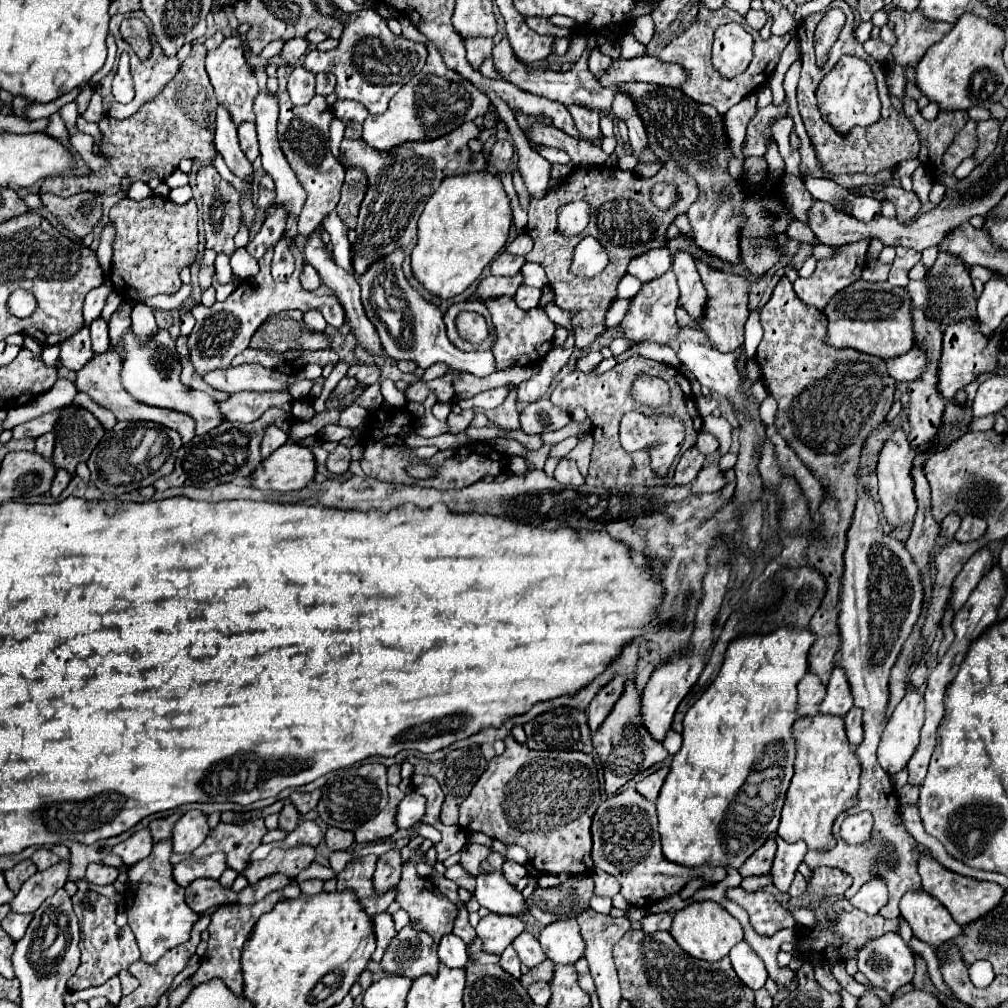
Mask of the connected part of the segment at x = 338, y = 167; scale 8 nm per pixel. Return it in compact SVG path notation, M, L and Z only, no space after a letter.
M287 91L279 94L277 133L279 133L281 149L291 165L291 169L295 171L299 183L307 191L307 201L299 215L299 233L307 233L307 235L321 223L321 219L323 219L323 215L327 215L327 211L335 209L335 205L339 201L343 177L345 177L343 165L329 151L329 135L327 135L329 123L331 123L331 111L329 111L329 105L325 103L325 97L315 95L305 107L297 107L291 103Z

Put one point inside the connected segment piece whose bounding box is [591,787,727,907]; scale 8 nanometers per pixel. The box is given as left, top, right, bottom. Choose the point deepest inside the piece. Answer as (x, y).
(626, 844)

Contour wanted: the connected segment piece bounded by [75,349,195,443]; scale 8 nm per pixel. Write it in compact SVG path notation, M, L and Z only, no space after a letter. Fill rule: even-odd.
M113 349L105 351L103 355L93 355L91 363L87 363L87 367L83 367L79 373L77 373L77 387L79 391L87 393L93 401L97 401L101 407L107 407L115 413L117 421L129 421L129 423L137 423L137 421L155 421L155 423L161 423L165 427L171 427L175 429L177 433L181 433L183 437L183 443L189 443L191 437L195 437L195 421L189 417L189 415L183 415L181 411L175 413L175 411L167 411L167 409L159 409L159 407L151 407L151 405L143 405L139 403L137 399L133 399L121 385L121 377L119 377L119 371L121 371L121 355Z

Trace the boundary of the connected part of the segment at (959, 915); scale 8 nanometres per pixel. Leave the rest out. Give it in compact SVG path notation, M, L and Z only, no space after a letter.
M931 851L921 853L919 855L919 875L921 875L921 885L923 889L933 895L935 899L939 899L947 911L951 913L951 917L959 923L959 925L967 925L973 923L975 919L981 919L983 915L987 915L987 911L993 911L999 903L999 899L1003 899L1003 887L999 883L991 883L991 881L979 881L973 877L965 877L959 873L949 871L947 867L943 867L933 855Z

